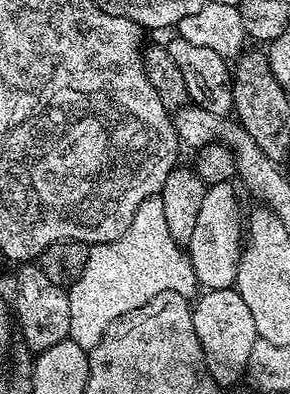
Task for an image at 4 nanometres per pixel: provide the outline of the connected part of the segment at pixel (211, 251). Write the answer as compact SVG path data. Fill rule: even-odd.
M229 182L209 187L200 207L200 216L196 219L196 229L192 231L192 240L188 247L190 263L196 272L196 280L203 291L229 290L233 287L238 271L238 260L242 254L242 222L238 220L238 198L234 195L235 187Z

